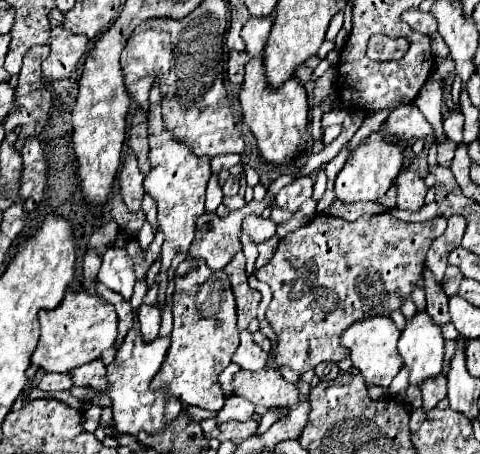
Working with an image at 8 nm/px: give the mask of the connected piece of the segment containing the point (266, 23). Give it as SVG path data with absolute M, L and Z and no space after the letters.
M269 16L267 20L253 20L253 18L249 18L249 22L243 26L241 38L245 40L245 46L247 46L245 52L247 52L249 58L253 58L253 56L263 52L265 40L269 36L271 22L273 22L273 16Z

